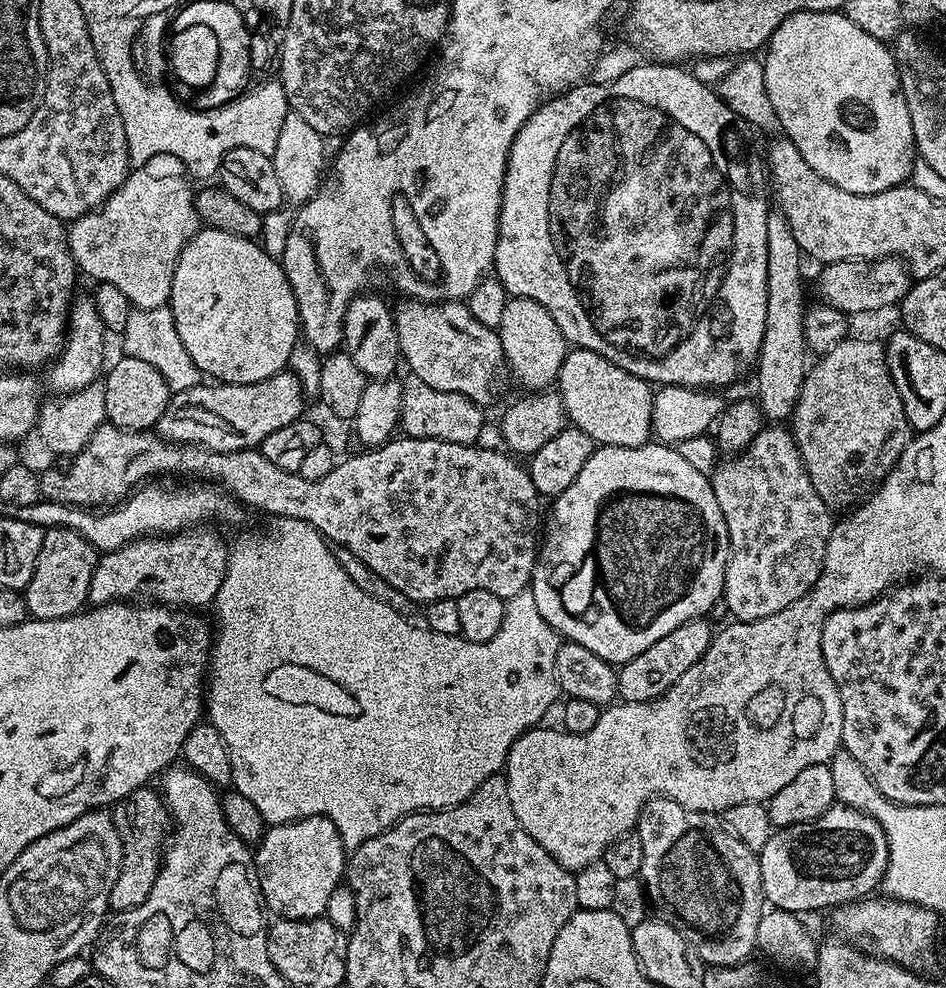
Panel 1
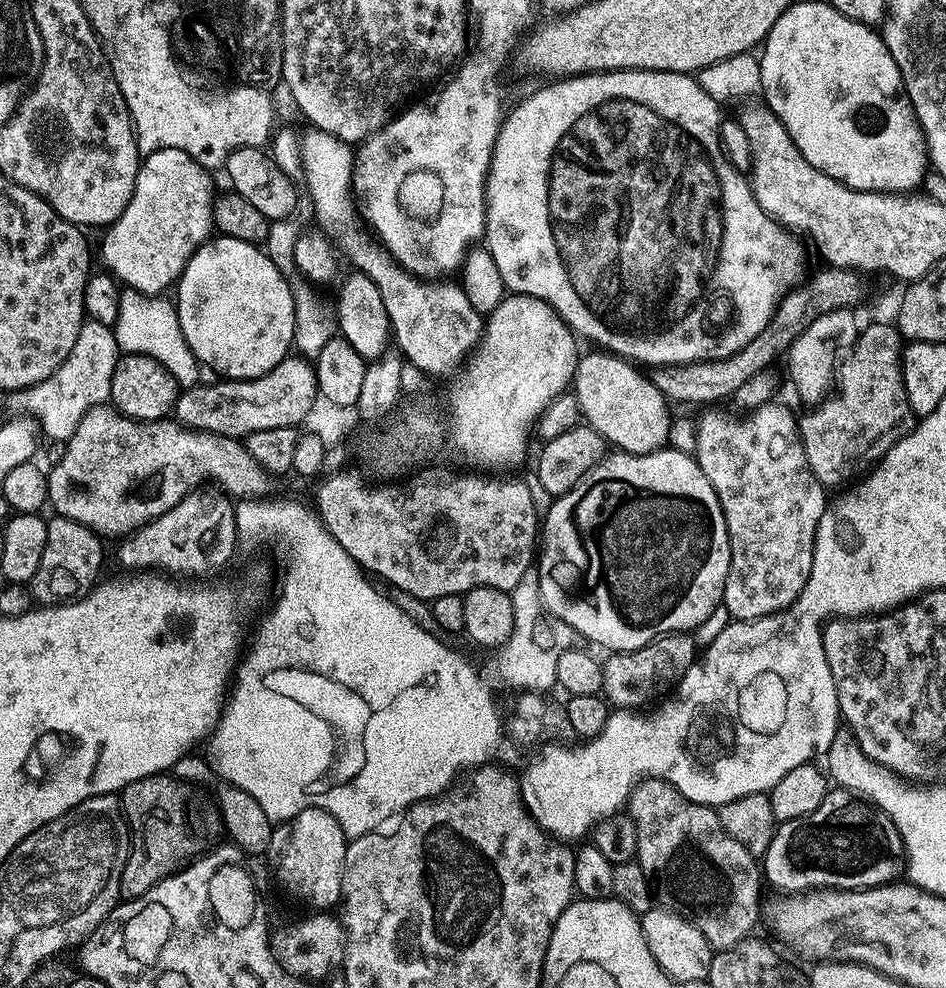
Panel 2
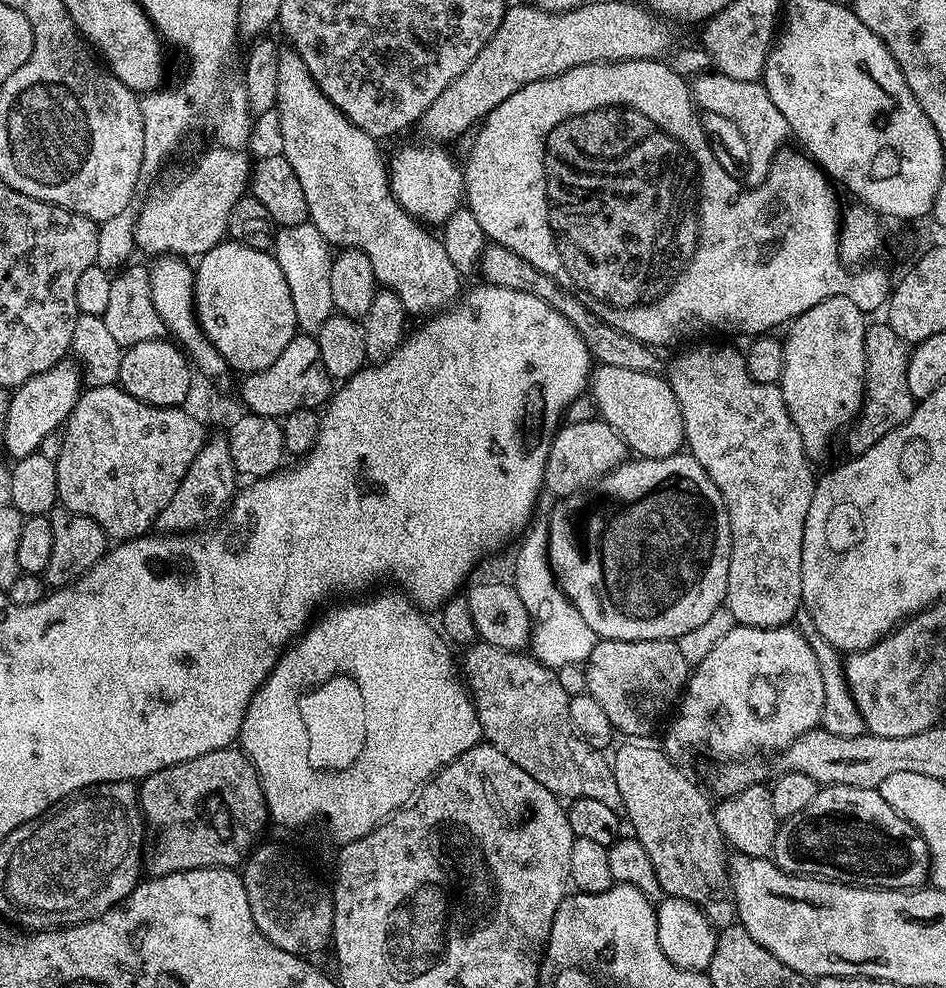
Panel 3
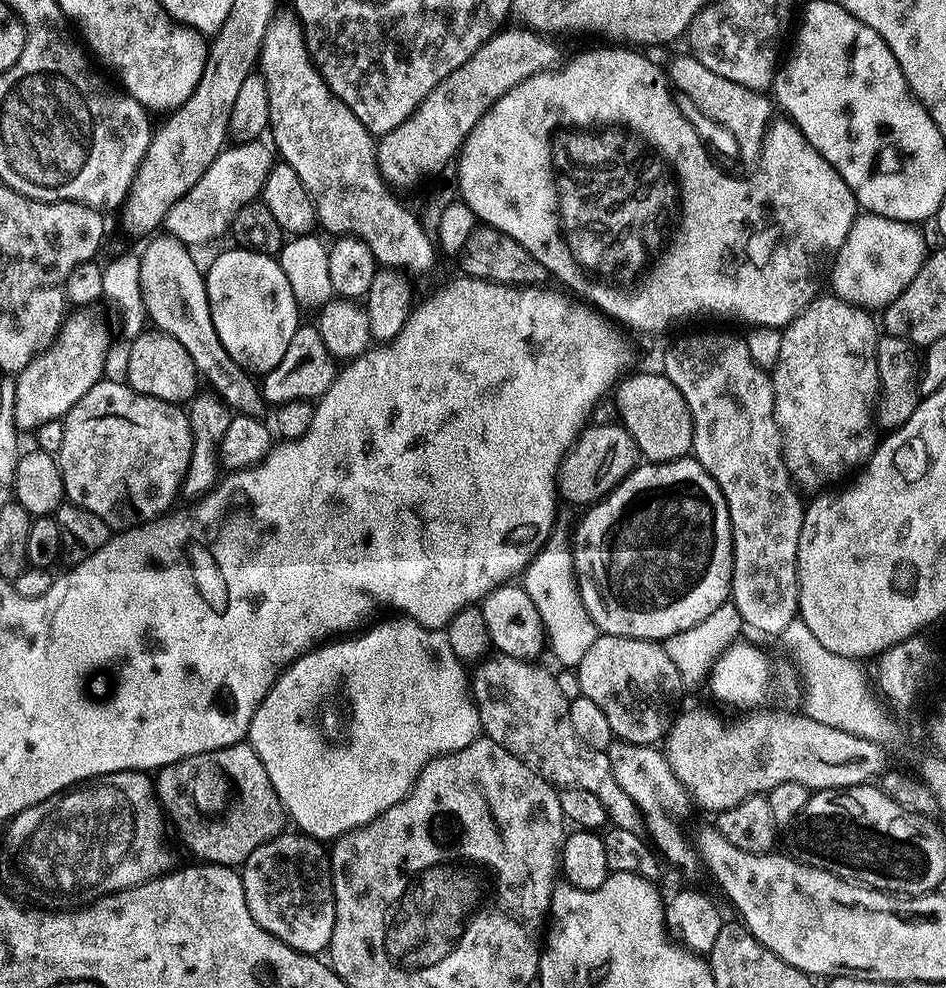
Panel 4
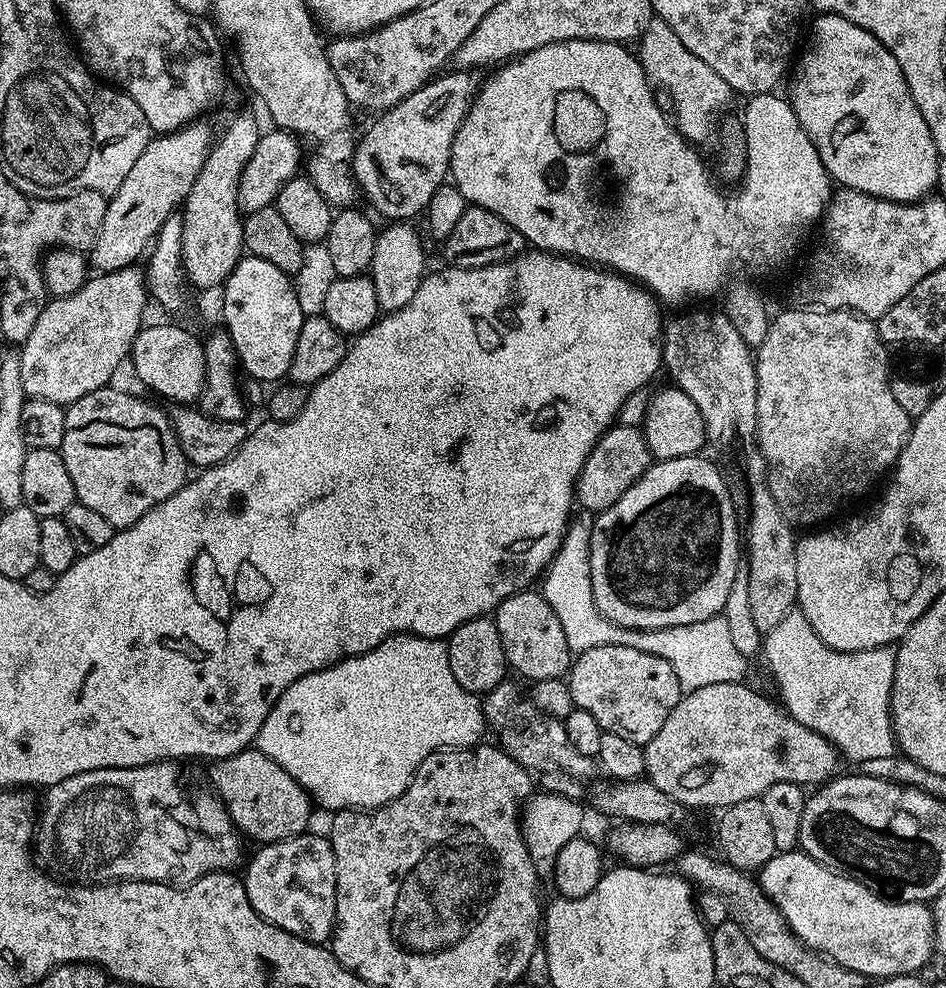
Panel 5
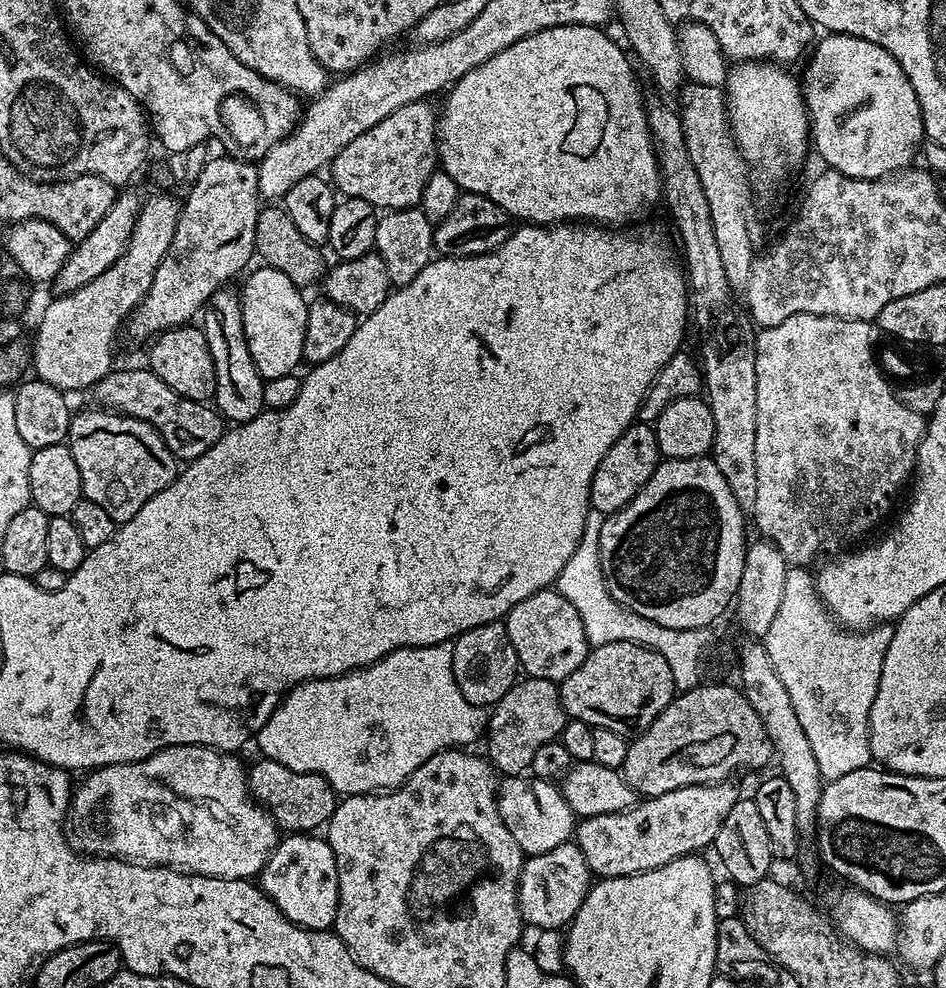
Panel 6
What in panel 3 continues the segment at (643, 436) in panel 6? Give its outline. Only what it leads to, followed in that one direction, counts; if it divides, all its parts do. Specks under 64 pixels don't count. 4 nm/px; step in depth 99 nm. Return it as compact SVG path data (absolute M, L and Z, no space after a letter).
M593 418L577 424L565 423L552 438L550 454L546 458L544 488L559 498L583 493L583 488L591 489L625 463L629 456L628 443L606 421Z

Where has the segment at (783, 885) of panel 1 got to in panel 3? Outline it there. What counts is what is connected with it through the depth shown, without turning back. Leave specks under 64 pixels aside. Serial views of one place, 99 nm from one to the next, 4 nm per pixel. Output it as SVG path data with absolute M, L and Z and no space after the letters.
M845 784L821 787L806 810L781 823L771 859L795 876L815 876L857 888L915 890L930 876L928 847L916 827L888 805L879 790Z

